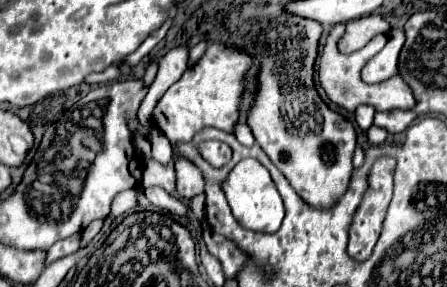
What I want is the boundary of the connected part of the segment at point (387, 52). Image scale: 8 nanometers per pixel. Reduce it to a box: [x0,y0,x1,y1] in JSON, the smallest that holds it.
[362,30,404,84]

